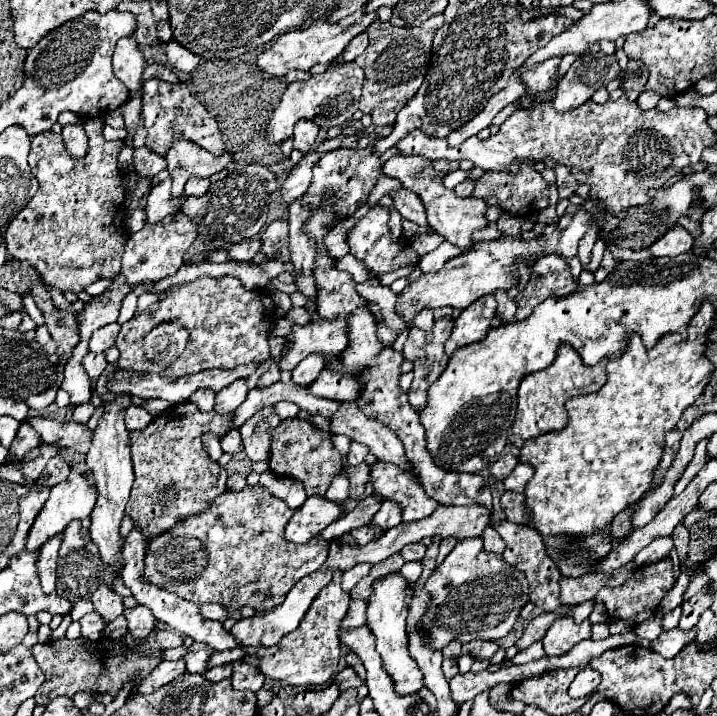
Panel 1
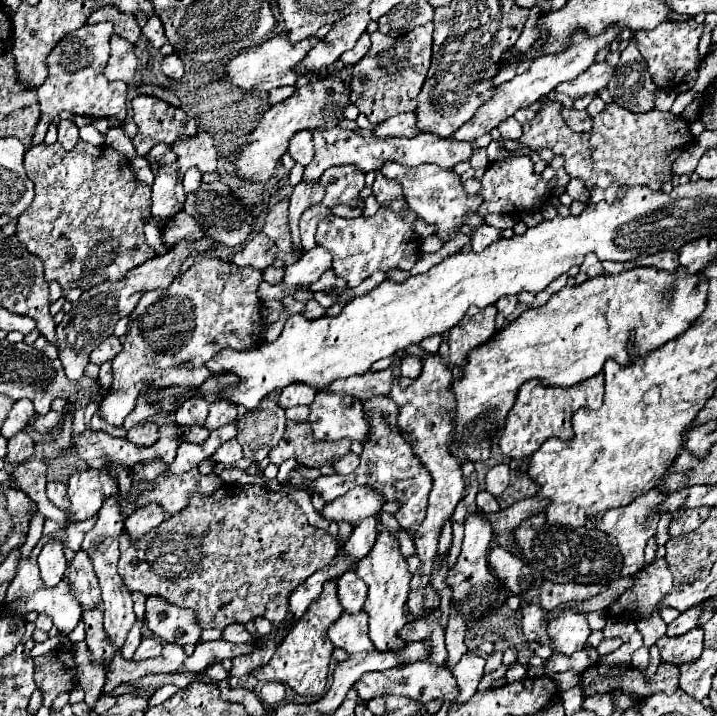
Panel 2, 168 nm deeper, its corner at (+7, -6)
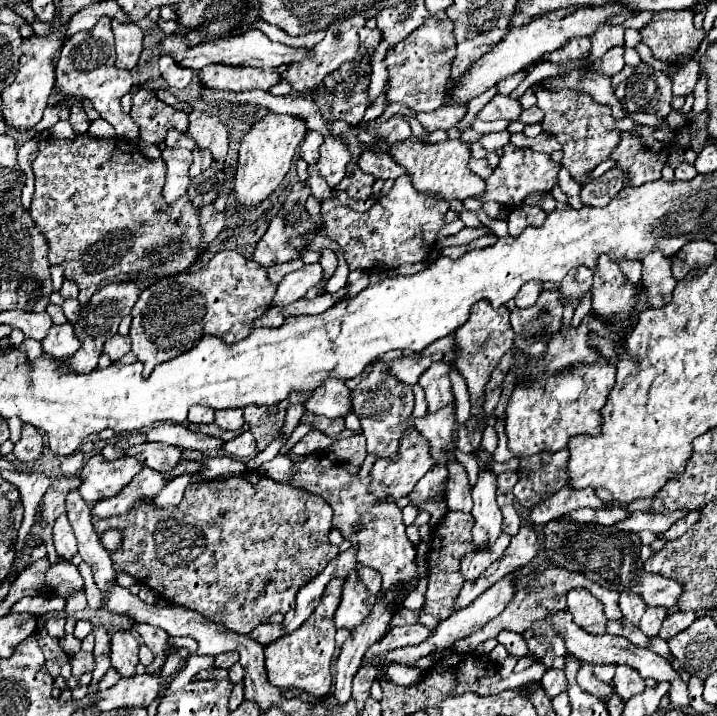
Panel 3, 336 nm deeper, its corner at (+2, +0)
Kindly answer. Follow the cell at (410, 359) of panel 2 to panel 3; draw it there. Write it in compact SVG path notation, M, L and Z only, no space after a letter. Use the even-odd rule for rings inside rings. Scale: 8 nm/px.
M438 361L420 377L420 385L426 393L430 413L436 413L446 405L456 403L452 383L450 383L450 371L452 371L452 365Z

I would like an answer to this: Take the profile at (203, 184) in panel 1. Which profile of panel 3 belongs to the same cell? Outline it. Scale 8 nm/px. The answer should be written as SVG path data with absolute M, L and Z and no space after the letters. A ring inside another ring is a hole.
M194 149L192 151L194 159L192 159L192 165L190 165L190 177L198 177L200 173L204 173L210 165L212 165L212 157L210 157L210 151L208 149Z

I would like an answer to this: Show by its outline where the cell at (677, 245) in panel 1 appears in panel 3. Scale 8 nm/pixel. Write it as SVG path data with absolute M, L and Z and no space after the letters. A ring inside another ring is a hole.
M660 251L648 253L642 261L642 287L646 291L646 301L652 309L660 309L670 303L676 281L672 277L674 257L664 257Z

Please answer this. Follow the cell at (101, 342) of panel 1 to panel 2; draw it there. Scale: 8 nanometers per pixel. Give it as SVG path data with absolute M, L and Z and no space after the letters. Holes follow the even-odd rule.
M111 335L109 339L105 339L105 341L91 353L91 361L97 363L97 365L101 365L101 363L105 363L105 361L111 361L119 351L121 351L121 341L119 341L115 335Z

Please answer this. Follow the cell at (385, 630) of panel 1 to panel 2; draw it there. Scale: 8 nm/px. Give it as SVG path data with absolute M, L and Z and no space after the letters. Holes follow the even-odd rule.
M383 525L377 527L377 541L375 547L365 555L359 563L355 573L369 585L369 595L365 601L363 611L369 615L369 637L377 651L401 651L405 647L405 641L399 637L401 627L407 625L405 615L405 603L409 597L409 581L411 573L407 569L407 561L399 553L399 543L395 537L391 537Z

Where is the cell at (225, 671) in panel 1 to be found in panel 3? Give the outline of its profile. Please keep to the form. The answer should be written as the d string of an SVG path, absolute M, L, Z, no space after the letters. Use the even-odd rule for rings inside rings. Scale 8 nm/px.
M234 651L216 655L216 667L220 667L220 669L230 669L234 663L238 663L238 653L234 653Z

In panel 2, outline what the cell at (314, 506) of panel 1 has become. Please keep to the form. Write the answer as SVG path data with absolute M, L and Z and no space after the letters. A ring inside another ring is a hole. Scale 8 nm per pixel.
M355 487L349 493L337 497L333 503L327 503L321 511L321 517L329 521L345 521L357 525L361 519L377 515L385 501L371 487Z

